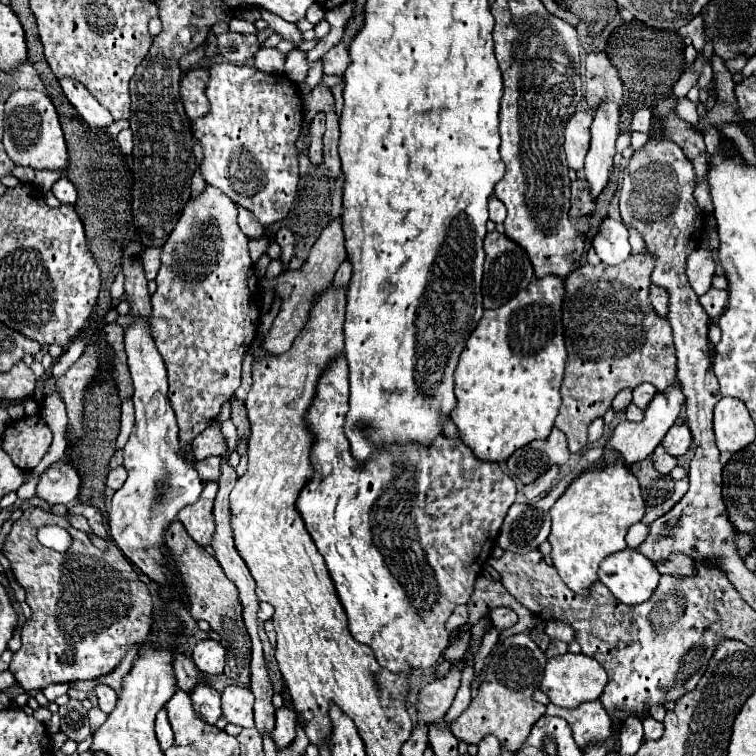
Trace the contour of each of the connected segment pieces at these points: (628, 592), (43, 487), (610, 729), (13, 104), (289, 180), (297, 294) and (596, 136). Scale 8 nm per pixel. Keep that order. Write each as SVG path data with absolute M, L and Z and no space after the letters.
M623 549L609 555L599 569L599 579L609 591L625 605L637 605L647 601L657 583L659 571L637 549Z
M57 461L39 477L35 495L45 499L51 505L55 505L55 503L69 505L77 497L79 485L81 485L81 479L79 479L77 471L71 465Z
M599 699L581 703L575 709L563 709L563 707L549 703L547 715L563 717L571 725L575 743L581 751L585 751L593 743L605 743L615 733L613 721L611 721L609 713L605 711L605 707L601 705Z
M15 91L5 103L5 135L3 145L9 159L15 165L33 167L33 169L65 169L67 167L67 149L63 131L59 125L57 111L51 99L39 91Z
M215 63L209 67L205 95L209 99L209 113L191 125L193 137L203 149L199 163L203 179L219 187L235 205L249 209L265 227L285 219L295 201L299 183L297 137L303 127L303 99L297 93L297 85L283 73L263 73L253 65Z
M335 219L321 233L321 237L315 241L315 245L313 245L313 249L311 249L311 253L307 257L307 263L299 271L285 271L283 275L279 275L275 279L263 279L263 287L273 289L283 299L283 305L281 305L275 321L273 321L269 333L265 335L263 343L261 343L261 349L265 353L281 355L281 353L291 349L295 337L301 333L301 329L305 327L305 323L309 319L309 313L311 313L311 309L315 305L315 299L321 295L321 291L325 291L329 287L329 283L333 281L335 271L339 269L339 265L345 259L347 259L347 253L345 253L341 219Z
M601 101L591 123L591 149L585 157L585 177L591 195L597 197L607 185L613 167L615 141L619 137L619 107L615 101Z

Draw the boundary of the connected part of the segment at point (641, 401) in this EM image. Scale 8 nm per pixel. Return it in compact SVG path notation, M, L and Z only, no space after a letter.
M645 383L645 385L637 387L637 391L633 391L633 403L635 403L639 409L643 409L643 411L645 411L645 409L649 407L651 399L655 397L655 393L657 393L657 389L655 389L653 385Z

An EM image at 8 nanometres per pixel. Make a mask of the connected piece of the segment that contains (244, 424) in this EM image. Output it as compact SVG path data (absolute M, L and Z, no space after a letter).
M235 399L235 401L231 403L231 421L233 421L235 427L237 427L237 453L239 453L239 455L245 455L245 453L247 453L247 439L249 439L251 427L249 427L245 403L239 401L239 399Z

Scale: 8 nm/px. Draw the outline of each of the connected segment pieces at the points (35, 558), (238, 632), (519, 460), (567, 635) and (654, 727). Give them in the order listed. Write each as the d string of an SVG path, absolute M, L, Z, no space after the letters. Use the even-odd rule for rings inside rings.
M73 505L69 511L81 513L89 521L91 531L97 537L107 541L105 551L97 549L91 543L87 533L73 529L65 521L65 517L53 515L53 513L43 511L39 507L29 507L23 511L21 519L17 519L13 523L11 533L7 535L5 545L3 545L3 553L11 561L11 571L17 579L17 583L27 593L27 605L33 609L31 619L27 619L27 623L21 627L23 645L13 655L13 661L9 667L9 671L15 675L17 683L25 691L33 691L33 689L41 691L51 683L73 683L77 679L97 679L101 675L107 675L123 659L129 645L143 645L149 639L149 633L153 627L151 593L149 593L147 585L139 581L139 575L133 569L133 565L121 555L121 551L117 551L117 547L113 547L113 541L109 539L107 531L105 531L103 517L101 517L99 509L93 505ZM43 525L59 525L59 527L67 529L67 533L73 539L69 551L57 553L53 549L43 547L37 541L37 529Z
M175 519L169 529L165 531L165 545L169 547L169 553L179 569L181 579L185 581L185 591L189 597L189 613L195 621L205 619L209 627L221 635L221 645L227 651L227 665L225 675L241 685L249 685L249 635L243 625L241 617L241 603L237 597L237 587L229 579L225 579L225 573L221 571L221 565L213 555L209 555L203 547L193 543L193 539L187 535L185 527Z
M553 429L547 439L531 441L529 445L517 449L509 459L507 467L523 485L533 483L549 467L563 465L569 459L567 439L559 429Z
M549 621L547 627L545 627L545 633L549 637L557 637L557 639L565 639L567 643L575 639L575 631L569 623L563 623L563 621Z
M645 717L643 719L643 731L645 731L645 739L661 739L663 723L659 723L653 717Z

